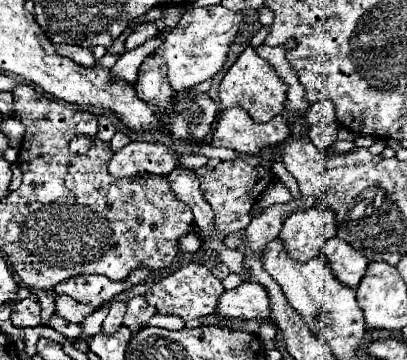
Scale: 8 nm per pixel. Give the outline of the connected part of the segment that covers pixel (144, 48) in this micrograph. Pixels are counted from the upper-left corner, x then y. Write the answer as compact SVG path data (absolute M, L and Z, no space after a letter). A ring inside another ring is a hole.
M158 34L156 38L144 42L142 46L134 48L134 50L130 50L130 52L124 52L124 54L118 58L118 62L114 64L114 68L112 68L112 74L110 74L112 82L114 82L114 80L116 80L116 82L124 80L126 84L134 86L140 64L142 64L144 58L146 58L150 52L154 52L158 46L160 46L160 34Z

